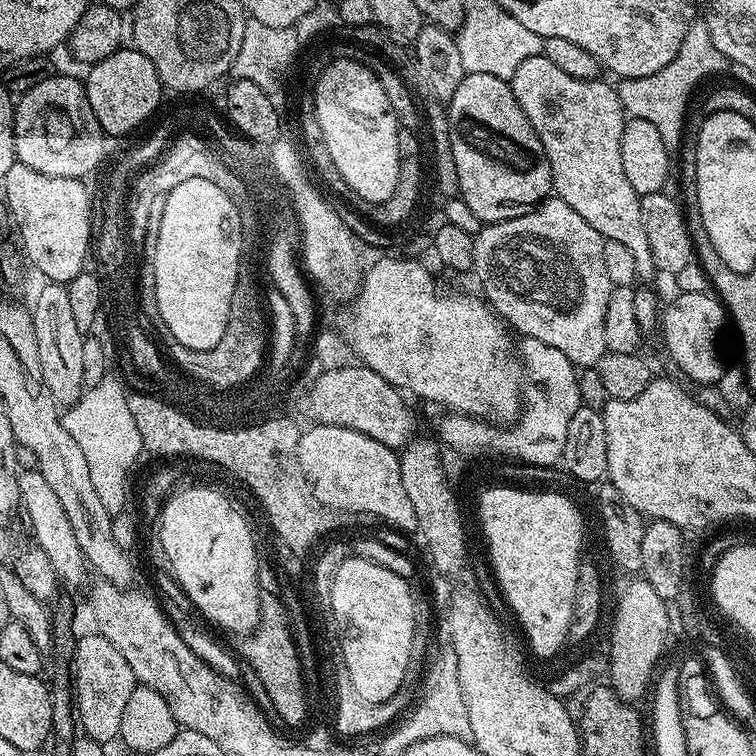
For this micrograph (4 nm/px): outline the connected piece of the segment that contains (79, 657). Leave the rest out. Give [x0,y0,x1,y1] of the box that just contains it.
[70,635,138,746]

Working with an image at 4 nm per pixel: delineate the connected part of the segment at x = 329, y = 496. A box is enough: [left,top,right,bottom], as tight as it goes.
[297,426,418,533]

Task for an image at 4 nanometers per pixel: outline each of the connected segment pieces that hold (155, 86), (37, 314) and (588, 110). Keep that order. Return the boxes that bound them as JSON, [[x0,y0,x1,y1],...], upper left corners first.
[[83,47,160,137],[30,282,86,406],[510,55,658,282]]

